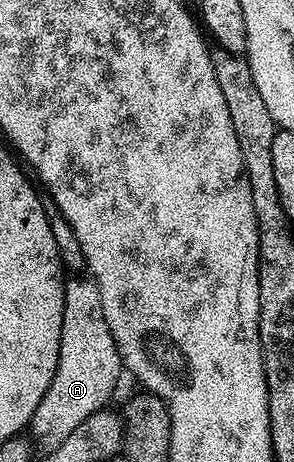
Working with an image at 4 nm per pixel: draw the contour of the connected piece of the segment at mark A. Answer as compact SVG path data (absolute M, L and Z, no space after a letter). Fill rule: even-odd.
M89 277L70 278L65 285L59 365L43 401L39 401L39 409L35 409L31 431L50 445L61 444L79 425L108 404L105 402L112 397L120 375L123 375L121 354L107 325L96 283Z

